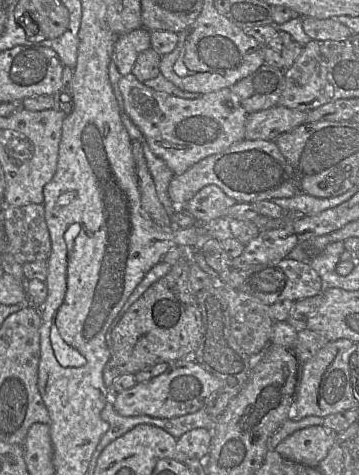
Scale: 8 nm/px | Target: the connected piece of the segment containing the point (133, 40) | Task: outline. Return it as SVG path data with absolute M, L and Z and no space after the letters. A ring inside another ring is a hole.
M144 27L116 37L113 51L118 71L122 76L131 74L137 56L151 47L150 31Z

